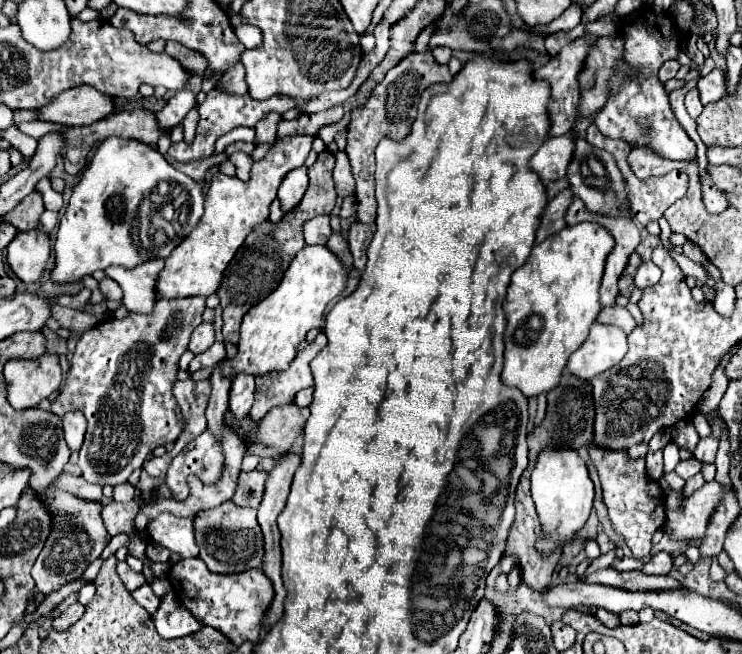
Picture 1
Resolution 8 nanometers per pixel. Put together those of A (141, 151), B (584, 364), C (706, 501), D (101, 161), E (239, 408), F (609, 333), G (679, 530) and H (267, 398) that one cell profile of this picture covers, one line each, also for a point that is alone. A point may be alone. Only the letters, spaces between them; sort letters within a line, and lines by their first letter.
A D
B F
C G
E
H

